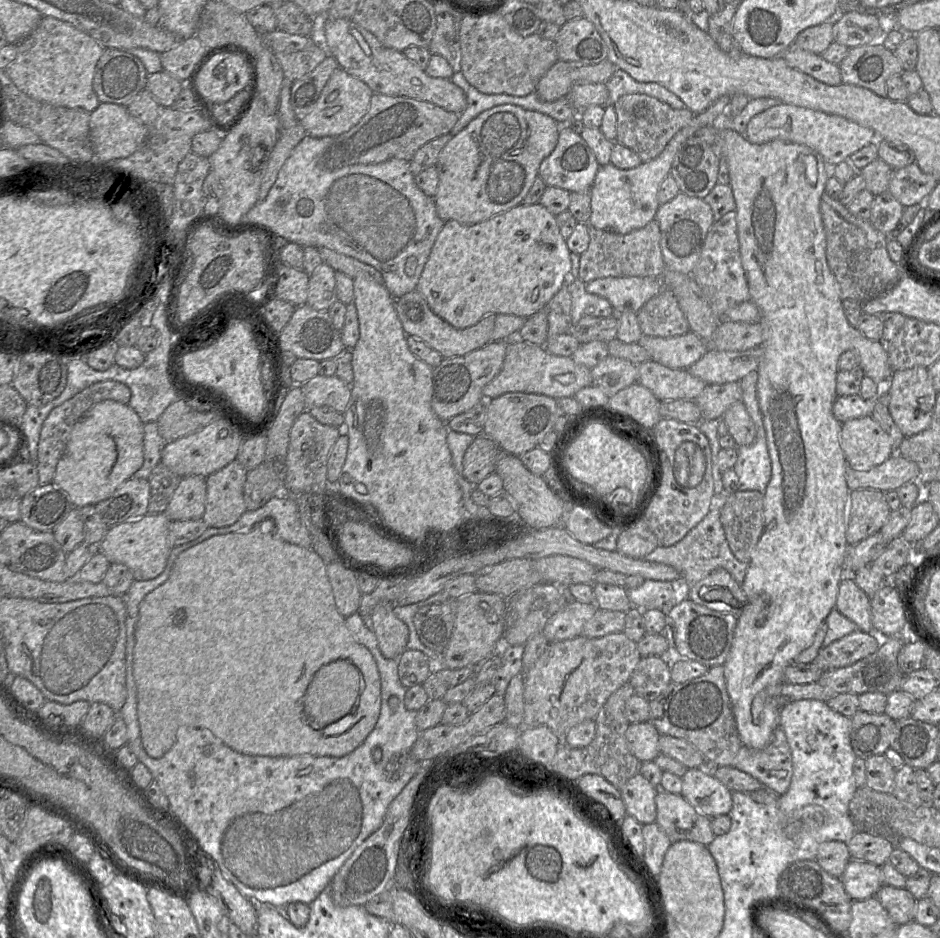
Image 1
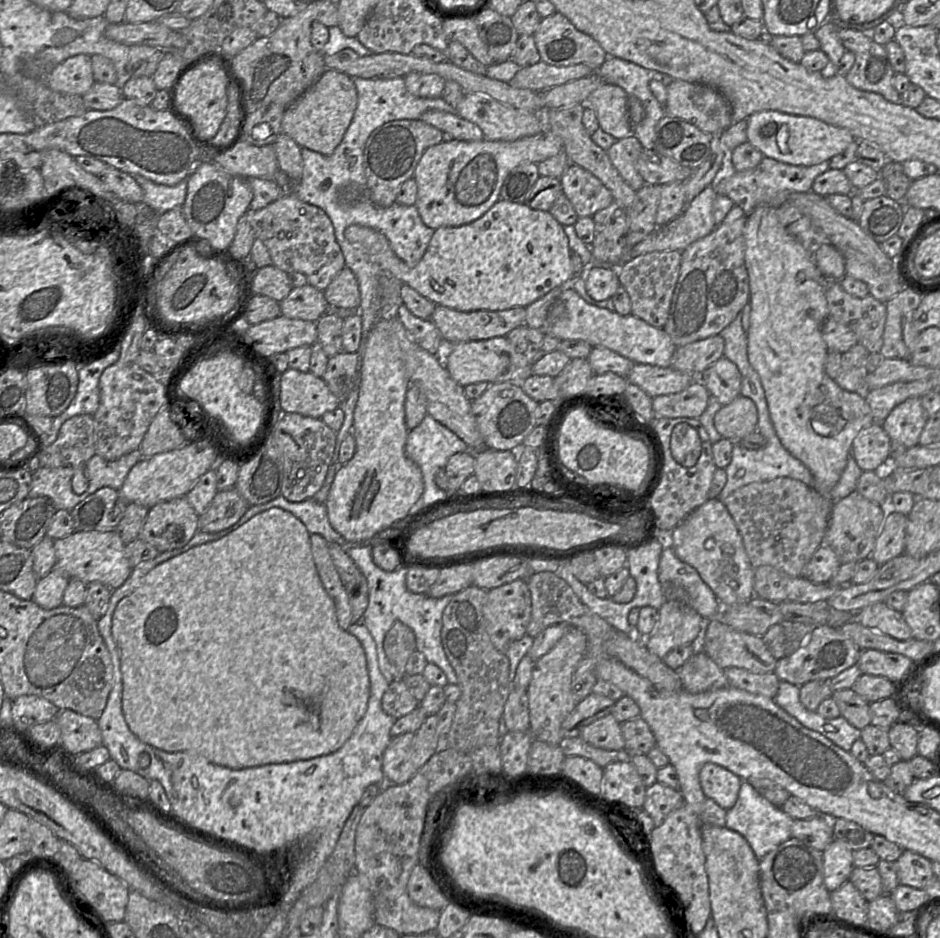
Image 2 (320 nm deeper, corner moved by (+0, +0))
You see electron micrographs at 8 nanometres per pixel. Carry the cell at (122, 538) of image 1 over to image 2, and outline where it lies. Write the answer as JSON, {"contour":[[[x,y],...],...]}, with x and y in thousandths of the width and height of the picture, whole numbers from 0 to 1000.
{"contour":[[[122,565],[80,566],[71,572],[57,576],[57,584],[59,607],[93,624],[106,620],[121,629],[131,624],[140,609],[134,594],[133,579]]]}

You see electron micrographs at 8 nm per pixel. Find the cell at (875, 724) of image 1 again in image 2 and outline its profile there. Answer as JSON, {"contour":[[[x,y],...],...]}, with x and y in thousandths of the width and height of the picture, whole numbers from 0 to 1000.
{"contour":[[[905,733],[887,737],[884,744],[890,751],[894,762],[910,776],[917,778],[927,771],[926,749]]]}

